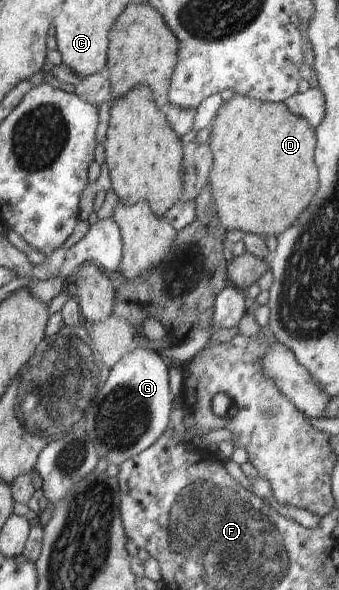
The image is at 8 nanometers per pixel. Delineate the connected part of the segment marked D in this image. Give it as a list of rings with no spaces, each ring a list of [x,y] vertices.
[[[234,94],[221,105],[206,144],[213,155],[209,173],[211,196],[217,218],[225,230],[239,229],[264,239],[270,235],[278,237],[300,217],[316,193],[318,170],[313,158],[317,144],[315,130],[290,112],[285,103],[265,102]]]

